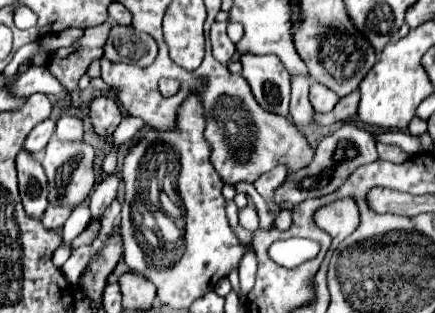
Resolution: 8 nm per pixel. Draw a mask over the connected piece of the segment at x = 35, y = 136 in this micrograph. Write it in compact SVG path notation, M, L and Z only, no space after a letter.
M49 118L49 120L45 120L45 122L37 124L37 126L29 132L29 136L25 138L23 150L31 152L31 154L41 152L41 150L47 146L49 138L53 136L53 130L55 130L55 120L53 120L53 118Z

